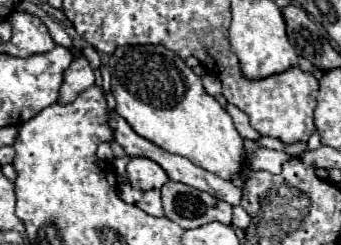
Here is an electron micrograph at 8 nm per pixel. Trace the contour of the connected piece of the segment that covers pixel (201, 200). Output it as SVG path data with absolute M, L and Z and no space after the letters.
M167 181L161 189L165 217L183 229L195 229L211 221L231 225L231 205L195 187Z

